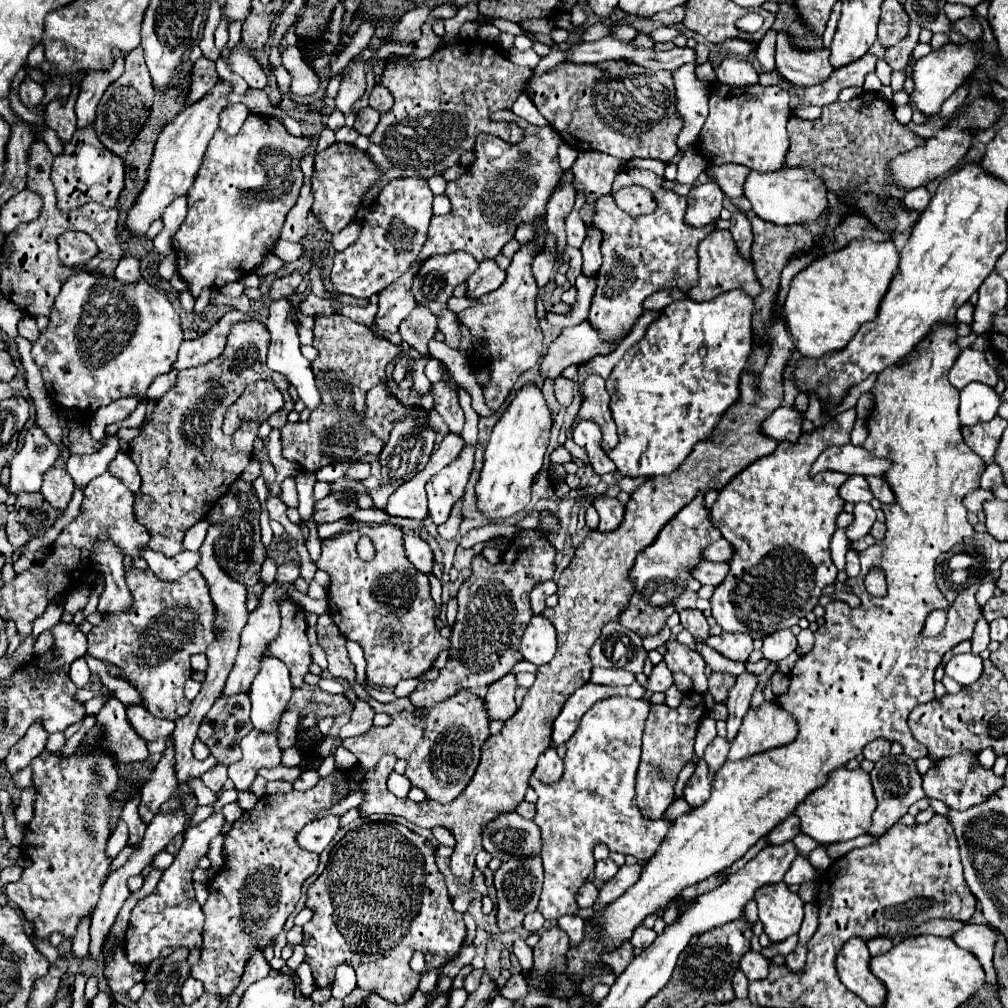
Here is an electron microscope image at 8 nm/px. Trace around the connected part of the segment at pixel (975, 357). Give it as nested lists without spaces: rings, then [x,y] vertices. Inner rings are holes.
[[[970,348],[962,350],[962,354],[958,356],[956,364],[952,366],[948,378],[950,378],[950,384],[958,390],[962,390],[970,382],[982,382],[988,386],[996,386],[996,382],[998,382],[998,374],[992,366],[988,366],[984,352],[970,350]]]

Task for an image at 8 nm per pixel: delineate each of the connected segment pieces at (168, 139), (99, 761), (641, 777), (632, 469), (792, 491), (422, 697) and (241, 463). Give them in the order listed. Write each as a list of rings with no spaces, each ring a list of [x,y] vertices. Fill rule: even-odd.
[[[218,80],[216,86],[196,104],[190,104],[190,108],[184,108],[172,122],[168,122],[164,126],[164,130],[158,136],[156,148],[154,148],[154,158],[150,164],[150,172],[148,172],[148,182],[144,186],[144,190],[138,196],[138,202],[130,208],[128,212],[128,228],[132,234],[146,234],[150,224],[154,220],[158,220],[162,216],[162,212],[166,210],[166,206],[186,194],[194,182],[194,176],[198,174],[198,168],[202,164],[202,156],[206,152],[208,142],[212,140],[214,132],[218,130],[218,116],[220,112],[228,106],[228,94],[232,92],[230,82],[226,80]]]
[[[94,726],[78,746],[78,750],[68,756],[60,758],[58,754],[42,752],[34,762],[30,764],[34,772],[34,782],[40,788],[38,800],[36,800],[36,810],[34,810],[34,820],[26,826],[26,836],[22,842],[22,852],[26,858],[32,860],[28,868],[24,868],[22,876],[18,882],[6,886],[8,900],[12,900],[34,924],[34,934],[38,938],[48,938],[52,932],[60,932],[66,940],[74,938],[76,926],[80,918],[86,912],[92,912],[96,908],[96,902],[100,898],[102,884],[106,880],[106,872],[110,868],[110,858],[106,858],[106,842],[110,838],[110,810],[112,810],[112,796],[120,786],[116,762],[108,752],[100,750],[86,750],[82,754],[82,748],[86,742],[96,742],[100,740],[100,728]]]
[[[686,692],[682,696],[682,702],[678,708],[668,708],[664,704],[652,704],[650,716],[646,720],[646,730],[644,730],[644,738],[642,738],[642,760],[638,766],[638,774],[636,774],[636,800],[640,806],[640,812],[646,818],[662,818],[664,810],[674,802],[674,784],[676,778],[680,774],[680,770],[688,764],[694,762],[698,764],[698,756],[694,752],[694,738],[696,738],[696,730],[700,720],[708,714],[708,708],[704,704],[704,696],[698,692]]]
[[[730,290],[708,302],[678,300],[662,310],[648,326],[644,338],[634,344],[614,366],[606,380],[610,412],[618,426],[618,446],[608,450],[608,458],[622,476],[650,478],[674,472],[698,440],[706,440],[728,406],[738,396],[738,382],[752,348],[752,310],[754,300],[742,290]]]
[[[846,410],[834,416],[826,428],[816,428],[812,434],[802,434],[798,442],[782,442],[778,448],[754,464],[744,468],[730,484],[722,488],[716,504],[710,510],[710,522],[732,544],[734,556],[728,562],[730,572],[726,580],[714,590],[712,616],[716,624],[726,632],[744,632],[752,638],[766,638],[776,630],[792,628],[818,604],[824,586],[832,586],[836,580],[836,566],[830,560],[830,538],[836,530],[836,516],[842,512],[844,502],[838,496],[838,488],[846,476],[838,472],[820,472],[812,478],[810,466],[830,446],[842,446],[850,442],[850,430],[856,420],[856,410]]]
[[[524,530],[512,538],[500,564],[490,564],[484,556],[472,562],[472,578],[458,592],[458,616],[450,634],[448,664],[432,682],[420,682],[408,696],[412,706],[428,708],[454,696],[460,690],[490,686],[506,676],[516,662],[522,660],[518,648],[524,630],[532,618],[528,596],[540,582],[552,580],[556,550],[542,538],[544,530]]]
[[[252,320],[232,326],[224,352],[216,360],[178,372],[178,382],[160,398],[150,424],[130,440],[128,454],[142,476],[142,488],[134,494],[134,514],[150,532],[148,548],[162,552],[164,556],[176,556],[182,552],[184,532],[208,516],[216,500],[230,490],[230,484],[240,478],[252,460],[252,442],[256,440],[258,424],[244,424],[234,436],[222,432],[224,412],[240,398],[250,382],[268,380],[276,384],[286,404],[280,412],[272,414],[268,422],[272,428],[282,428],[288,422],[286,416],[294,410],[288,392],[290,382],[286,376],[266,368],[268,342],[270,334],[262,322]],[[198,454],[210,454],[212,460],[206,470],[196,466]]]

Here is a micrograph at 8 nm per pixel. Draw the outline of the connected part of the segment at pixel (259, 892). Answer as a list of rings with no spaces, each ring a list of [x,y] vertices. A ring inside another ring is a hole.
[[[328,776],[328,778],[318,780],[318,784],[316,784],[314,788],[310,788],[310,790],[306,790],[306,792],[292,790],[292,792],[286,792],[286,794],[272,794],[272,796],[268,796],[268,794],[266,794],[266,796],[262,796],[262,798],[256,802],[256,806],[254,806],[250,812],[244,812],[244,814],[242,814],[242,816],[240,816],[240,818],[232,824],[232,830],[230,830],[230,832],[228,832],[228,836],[226,836],[226,852],[228,852],[228,856],[226,856],[226,864],[224,864],[224,868],[220,870],[220,874],[212,880],[212,884],[210,884],[212,892],[210,892],[210,896],[208,896],[208,900],[206,900],[206,904],[202,906],[202,912],[204,912],[204,928],[202,928],[202,956],[200,956],[200,962],[192,968],[192,976],[204,984],[204,992],[214,994],[214,996],[218,996],[218,998],[228,998],[228,996],[230,996],[230,992],[232,992],[232,990],[236,988],[236,984],[240,982],[240,976],[242,976],[242,972],[244,972],[246,960],[248,960],[254,952],[264,950],[264,946],[266,946],[266,944],[270,944],[270,942],[274,942],[274,938],[282,932],[286,918],[294,912],[294,906],[296,906],[296,902],[300,900],[300,888],[302,888],[304,880],[306,880],[308,876],[312,876],[312,874],[316,872],[316,868],[318,868],[318,854],[312,854],[312,852],[302,850],[302,848],[296,844],[296,834],[304,828],[304,824],[312,822],[320,810],[326,810],[326,808],[334,806],[336,802],[340,802],[340,800],[346,796],[346,792],[348,792],[348,790],[346,790],[346,784],[342,784],[340,788],[336,788],[334,784],[336,784],[336,780],[334,780],[332,776]]]

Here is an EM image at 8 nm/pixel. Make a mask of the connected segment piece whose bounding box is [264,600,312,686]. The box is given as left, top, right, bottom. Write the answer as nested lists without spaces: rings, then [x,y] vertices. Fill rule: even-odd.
[[[292,600],[280,602],[280,632],[266,646],[266,656],[274,656],[282,660],[290,670],[292,686],[300,686],[304,682],[304,674],[308,674],[310,660],[310,642],[306,638],[306,612],[300,604]]]

